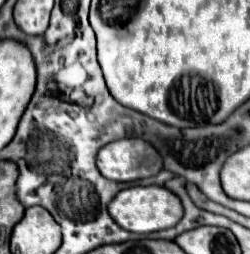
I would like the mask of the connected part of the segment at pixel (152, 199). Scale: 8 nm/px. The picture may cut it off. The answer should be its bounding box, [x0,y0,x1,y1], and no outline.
[109,186,183,234]

